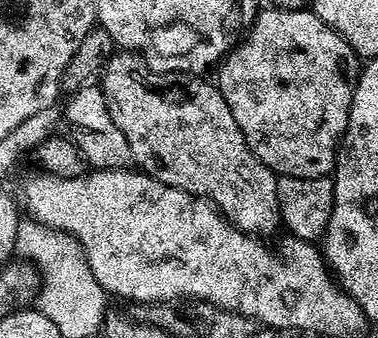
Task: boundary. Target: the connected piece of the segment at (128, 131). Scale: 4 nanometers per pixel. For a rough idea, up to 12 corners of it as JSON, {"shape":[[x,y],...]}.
{"shape":[[114,53],[98,86],[143,174],[249,235],[278,176],[215,82]]}

